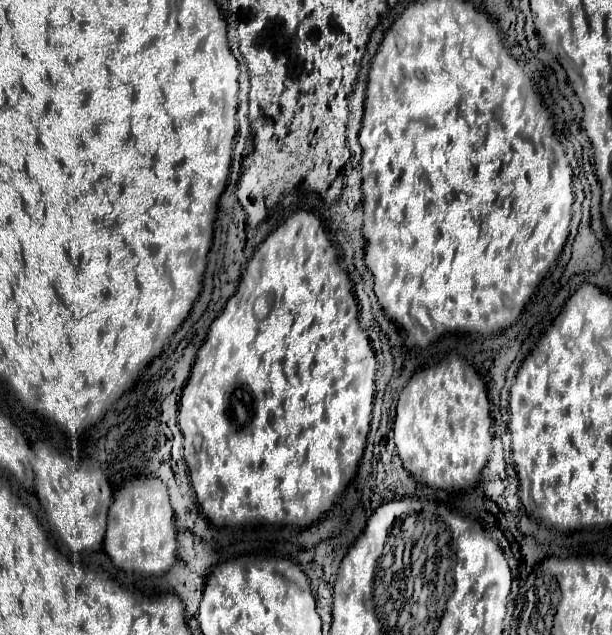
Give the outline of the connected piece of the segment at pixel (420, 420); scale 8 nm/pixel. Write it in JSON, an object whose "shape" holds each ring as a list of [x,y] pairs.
{"shape":[[[463,359],[419,369],[403,387],[393,427],[395,451],[403,467],[421,483],[437,489],[465,489],[477,483],[493,439],[493,419],[483,379]]]}

